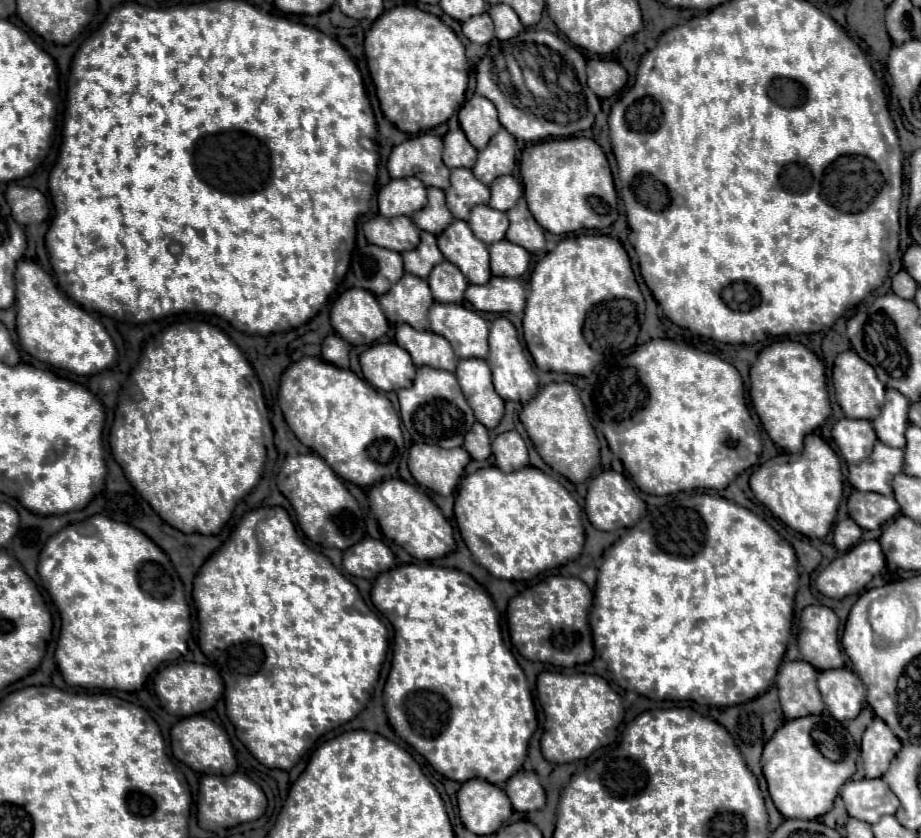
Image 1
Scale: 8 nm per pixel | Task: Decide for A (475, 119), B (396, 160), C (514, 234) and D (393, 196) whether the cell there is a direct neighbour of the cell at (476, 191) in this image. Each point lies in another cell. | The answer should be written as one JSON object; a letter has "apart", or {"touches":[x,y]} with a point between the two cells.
{"A":"apart","B":{"touches":[450,179]},"C":"apart","D":"apart"}

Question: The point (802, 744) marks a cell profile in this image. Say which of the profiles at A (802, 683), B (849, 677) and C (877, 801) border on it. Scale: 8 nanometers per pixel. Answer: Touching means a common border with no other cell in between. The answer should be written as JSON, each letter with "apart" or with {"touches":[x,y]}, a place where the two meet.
{"A":{"touches":[804,715]},"B":{"touches":[833,717]},"C":{"touches":[843,784]}}

